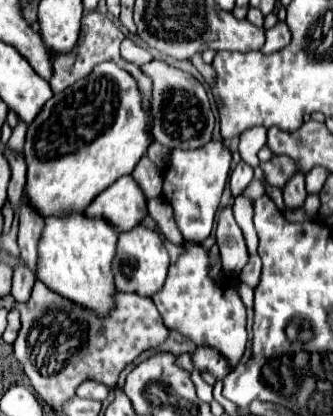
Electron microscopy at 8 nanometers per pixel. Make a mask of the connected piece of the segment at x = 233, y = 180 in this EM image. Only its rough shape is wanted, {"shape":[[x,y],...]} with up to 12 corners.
{"shape":[[244,161],[230,175],[230,193],[238,197],[254,179]]}

